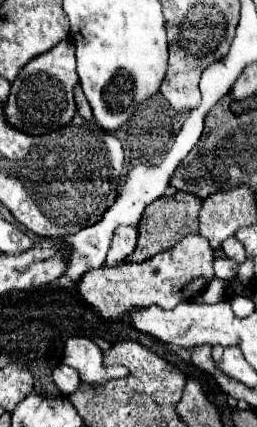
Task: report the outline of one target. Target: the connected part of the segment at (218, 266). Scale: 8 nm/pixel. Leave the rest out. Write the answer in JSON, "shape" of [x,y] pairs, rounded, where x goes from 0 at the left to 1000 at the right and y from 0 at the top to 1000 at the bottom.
{"shape":[[[844,602],[837,607],[837,649],[852,653],[907,653],[922,644],[922,625],[930,616],[922,611],[899,611],[899,607],[868,607],[868,602]]]}

